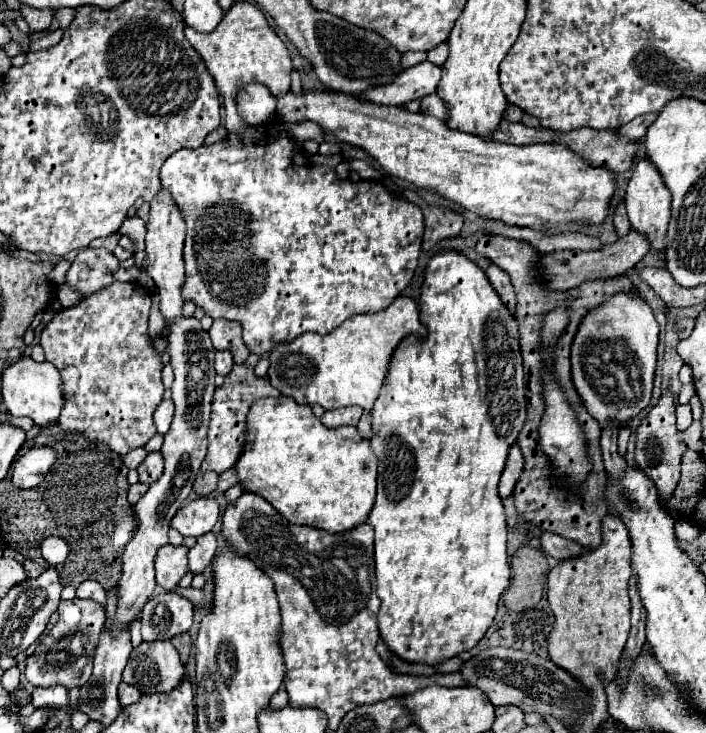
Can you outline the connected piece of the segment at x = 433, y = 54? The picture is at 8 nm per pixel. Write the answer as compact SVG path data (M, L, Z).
M441 43L441 45L437 45L435 49L431 49L429 53L427 53L427 61L431 61L431 63L435 63L435 65L443 65L445 61L447 61L447 43Z

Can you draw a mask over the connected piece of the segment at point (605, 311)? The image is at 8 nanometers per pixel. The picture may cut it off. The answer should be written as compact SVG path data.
M615 295L583 319L571 345L571 381L581 403L601 429L605 429L609 421L617 421L619 427L625 427L649 407L657 343L659 325L655 315L649 303L635 295Z

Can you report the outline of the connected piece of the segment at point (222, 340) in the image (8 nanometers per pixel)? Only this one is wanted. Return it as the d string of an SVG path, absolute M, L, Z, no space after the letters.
M217 319L213 321L213 327L209 331L213 347L215 349L227 349L233 355L233 361L237 365L243 365L245 359L249 357L249 349L245 347L243 339L241 339L241 325L227 321L227 319Z

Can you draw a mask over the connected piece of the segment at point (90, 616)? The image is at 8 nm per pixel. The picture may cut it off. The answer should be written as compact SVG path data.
M73 599L61 601L57 613L59 621L39 641L37 651L27 659L25 677L35 687L51 687L57 683L65 685L67 689L81 687L91 677L95 647L105 625L105 609L99 603L93 603L91 599Z

